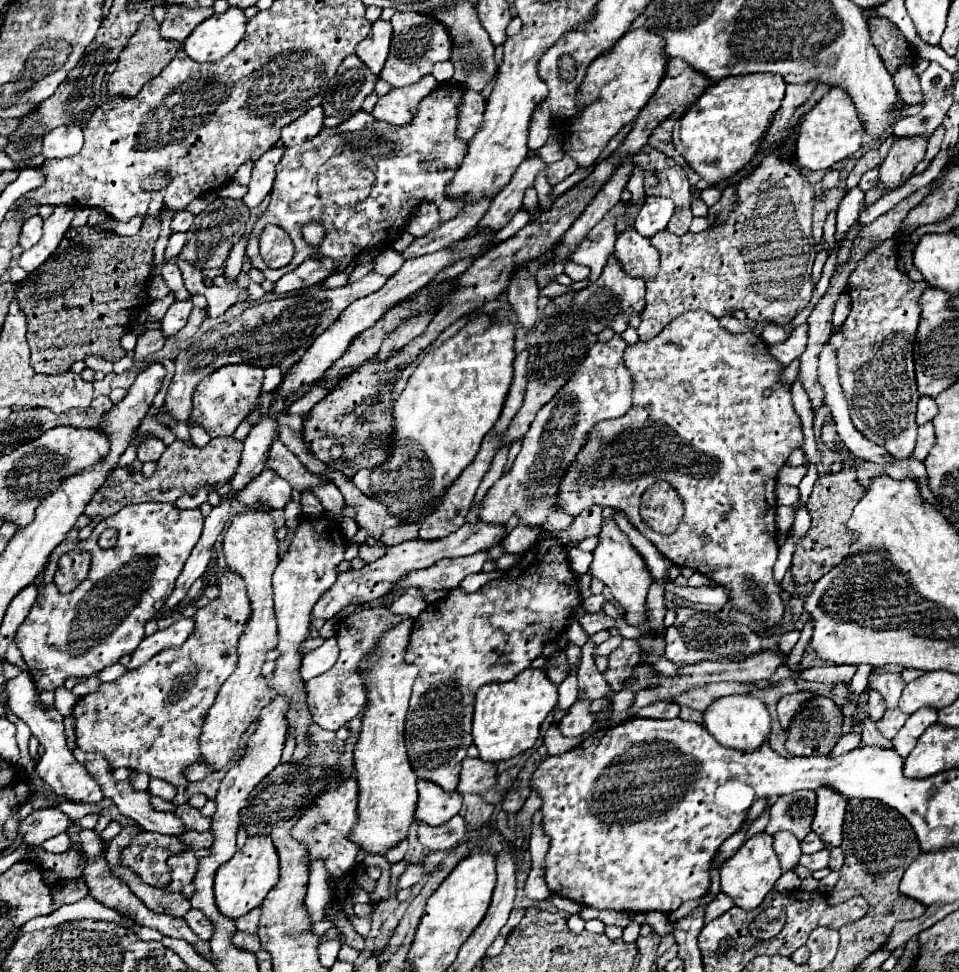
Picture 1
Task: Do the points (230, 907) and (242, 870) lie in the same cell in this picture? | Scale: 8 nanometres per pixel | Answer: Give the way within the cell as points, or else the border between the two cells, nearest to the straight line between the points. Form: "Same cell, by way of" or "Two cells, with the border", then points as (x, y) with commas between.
Same cell, by way of (236, 889)

